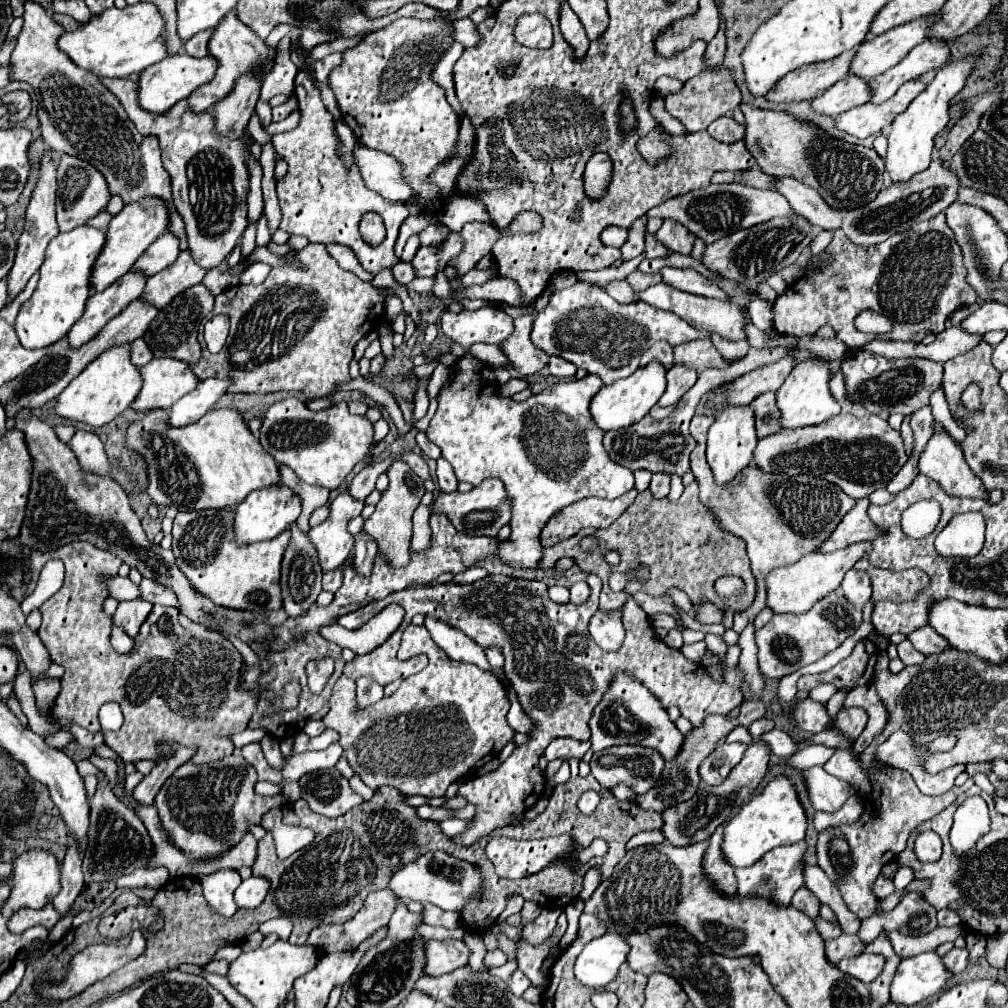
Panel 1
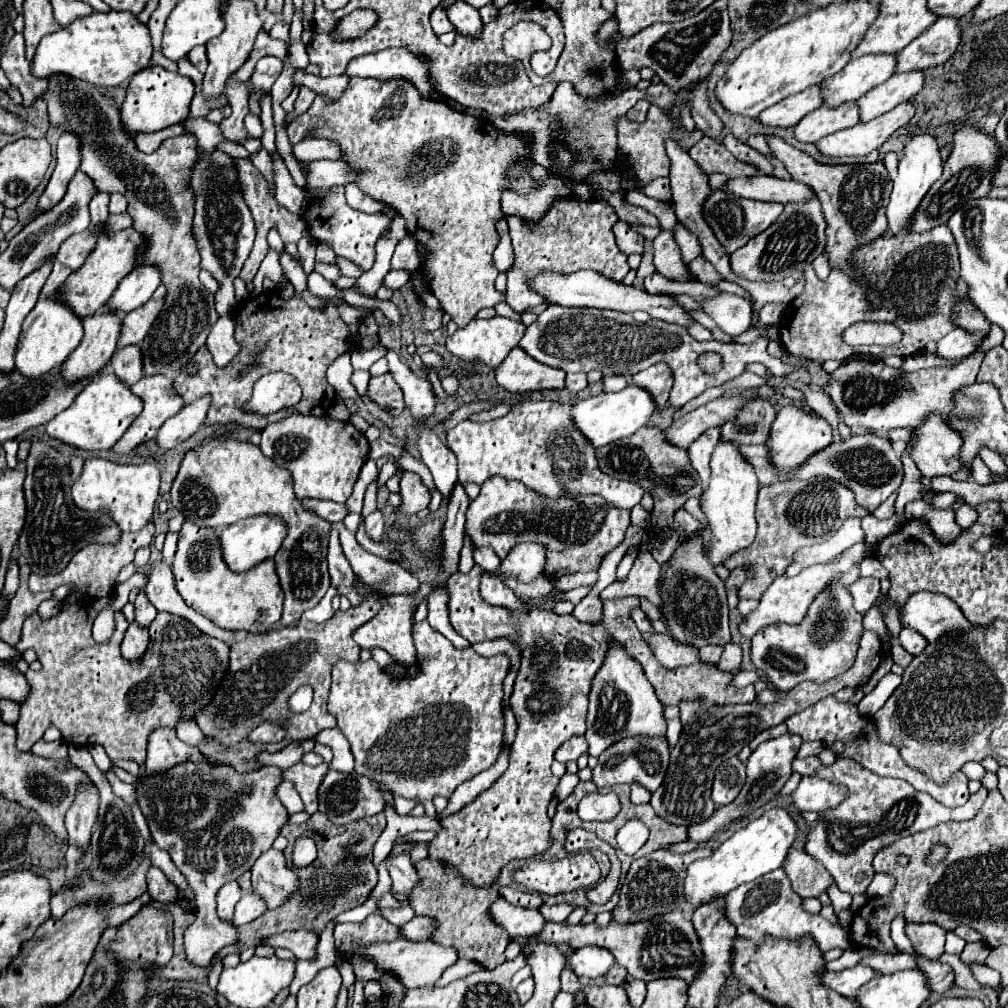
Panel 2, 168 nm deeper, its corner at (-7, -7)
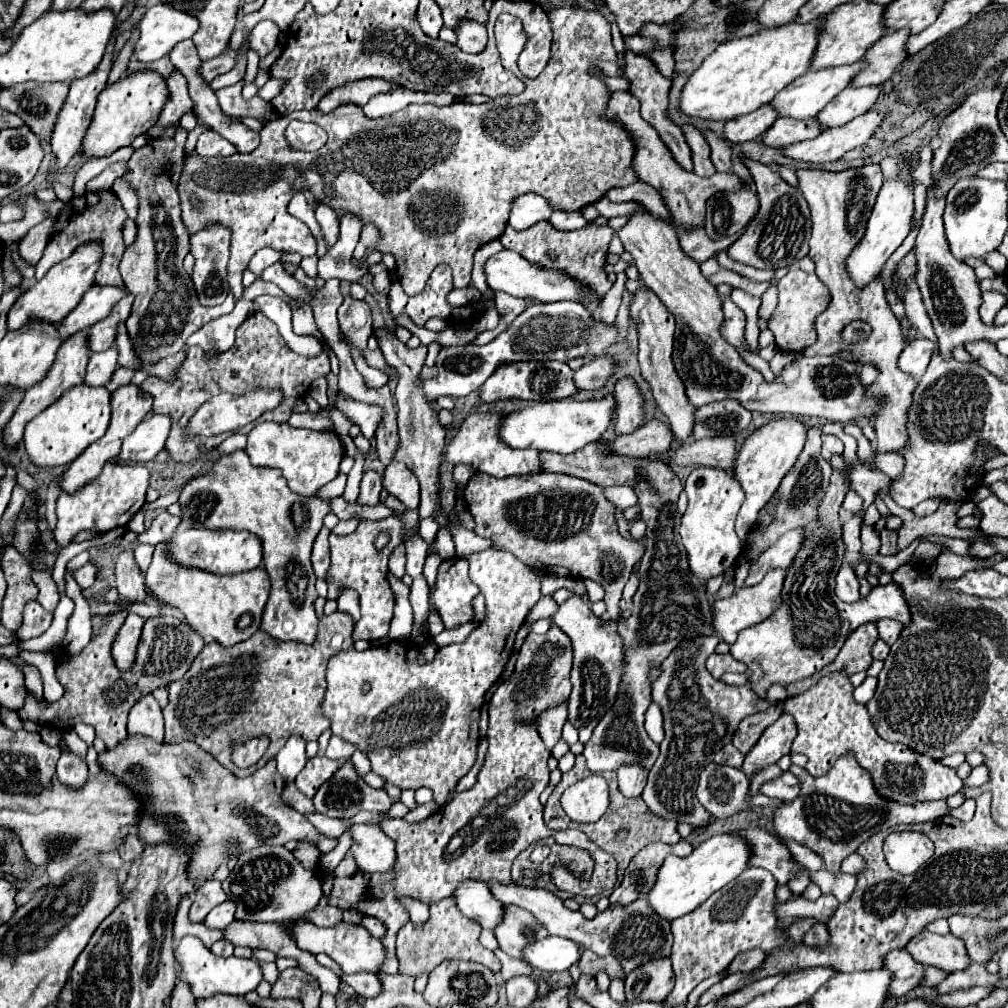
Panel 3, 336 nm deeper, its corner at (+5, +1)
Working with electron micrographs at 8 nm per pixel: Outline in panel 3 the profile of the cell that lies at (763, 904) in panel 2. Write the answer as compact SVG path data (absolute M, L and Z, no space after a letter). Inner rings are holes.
M747 867L745 873L741 873L735 881L731 881L729 885L725 885L723 889L719 889L717 893L713 893L703 905L699 905L693 913L677 919L671 923L671 933L675 937L673 949L671 949L671 961L673 961L673 971L675 971L675 989L671 991L671 995L667 997L669 1005L677 1005L681 1001L687 1001L687 995L695 989L697 983L701 983L703 979L721 973L733 959L735 955L739 955L741 951L749 951L749 949L763 949L767 953L771 953L777 945L783 945L785 939L793 939L793 941L803 941L803 935L817 923L817 921L797 921L793 923L789 929L785 931L777 931L777 915L775 915L775 887L777 881L775 877L761 867Z

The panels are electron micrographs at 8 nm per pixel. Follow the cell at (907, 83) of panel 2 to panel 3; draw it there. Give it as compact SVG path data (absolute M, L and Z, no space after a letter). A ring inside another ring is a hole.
M879 87L843 89L825 109L821 109L817 113L817 123L821 125L821 131L841 127L841 125L849 123L851 119L867 113L871 109L873 101L877 101L877 93L879 93Z

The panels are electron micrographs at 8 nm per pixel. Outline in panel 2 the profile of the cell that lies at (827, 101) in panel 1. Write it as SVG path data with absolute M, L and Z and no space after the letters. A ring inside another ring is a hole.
M845 101L839 107L819 107L805 115L795 127L795 137L799 141L817 143L821 137L853 127L859 123L859 105L857 101Z

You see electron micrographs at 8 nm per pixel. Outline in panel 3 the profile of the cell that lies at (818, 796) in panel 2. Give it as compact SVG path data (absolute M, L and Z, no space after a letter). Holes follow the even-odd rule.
M783 773L781 777L773 779L773 781L767 781L765 785L761 785L759 789L763 795L767 797L773 797L773 799L781 799L781 801L789 801L793 797L797 797L797 791L799 791L799 781L793 773Z

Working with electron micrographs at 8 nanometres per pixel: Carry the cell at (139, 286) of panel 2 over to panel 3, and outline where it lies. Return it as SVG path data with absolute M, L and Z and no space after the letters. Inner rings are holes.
M91 287L89 293L83 295L83 299L79 301L79 305L73 309L73 313L69 313L69 317L65 317L65 321L57 323L57 331L61 341L69 339L71 335L89 329L89 325L93 325L95 321L99 321L101 317L105 317L113 305L127 295L127 289L113 289L113 287Z

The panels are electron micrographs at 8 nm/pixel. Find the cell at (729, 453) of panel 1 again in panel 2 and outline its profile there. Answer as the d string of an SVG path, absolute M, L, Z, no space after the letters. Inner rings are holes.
M719 441L711 457L711 485L701 497L701 507L707 515L709 527L713 531L713 543L709 557L713 563L723 563L731 553L749 545L755 537L755 499L759 491L759 481L755 469L739 451L733 441Z

